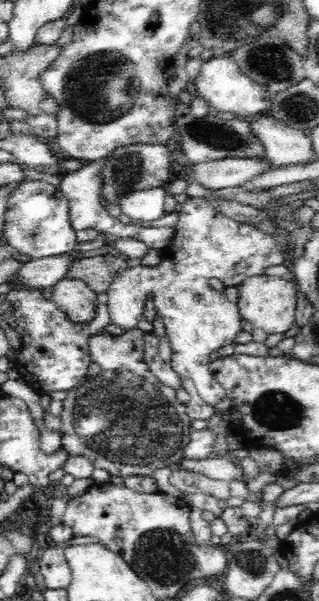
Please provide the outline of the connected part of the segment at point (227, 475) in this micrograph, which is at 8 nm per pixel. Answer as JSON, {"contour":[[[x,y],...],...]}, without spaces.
{"contour":[[[228,456],[208,457],[204,460],[188,460],[183,457],[176,468],[196,471],[214,480],[244,480],[244,470],[241,465],[234,464]]]}

